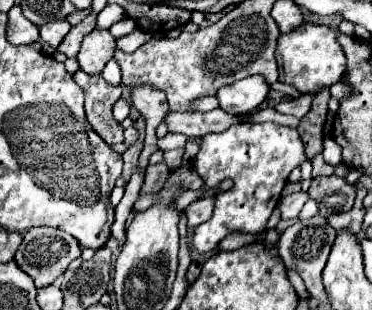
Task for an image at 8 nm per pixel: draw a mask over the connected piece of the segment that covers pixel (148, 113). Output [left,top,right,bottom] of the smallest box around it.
[130,86,170,170]

